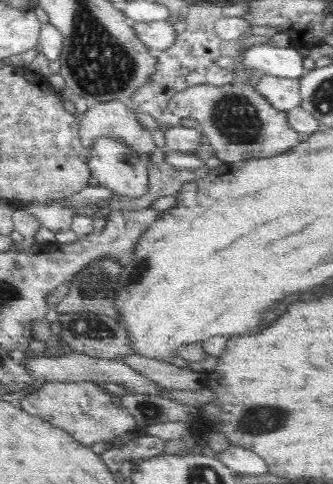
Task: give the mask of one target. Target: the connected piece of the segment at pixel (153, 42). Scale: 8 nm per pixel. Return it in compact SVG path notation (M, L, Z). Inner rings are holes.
M155 20L151 22L132 22L135 35L149 48L165 51L178 38L173 20Z

